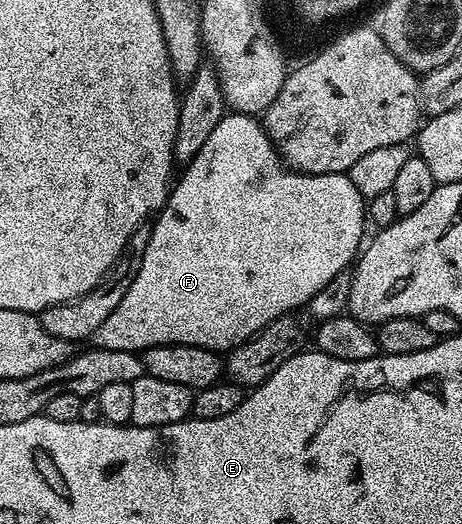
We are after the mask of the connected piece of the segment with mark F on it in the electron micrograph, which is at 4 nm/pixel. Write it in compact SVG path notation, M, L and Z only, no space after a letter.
M226 112L221 122L207 135L207 143L199 147L199 155L195 155L189 164L180 170L181 178L176 178L170 188L164 205L161 206L149 230L149 242L143 251L143 259L137 268L131 287L127 287L127 295L119 299L119 307L99 323L99 327L91 338L92 344L107 351L131 351L140 354L142 351L156 345L194 345L214 351L228 351L237 348L249 338L260 333L272 321L292 314L293 309L308 306L309 300L316 293L323 291L335 277L344 272L355 261L355 256L362 248L361 236L367 230L367 201L355 189L348 175L343 173L311 173L303 174L296 171L286 171L275 156L274 146L265 134L262 122L256 116L248 113Z

